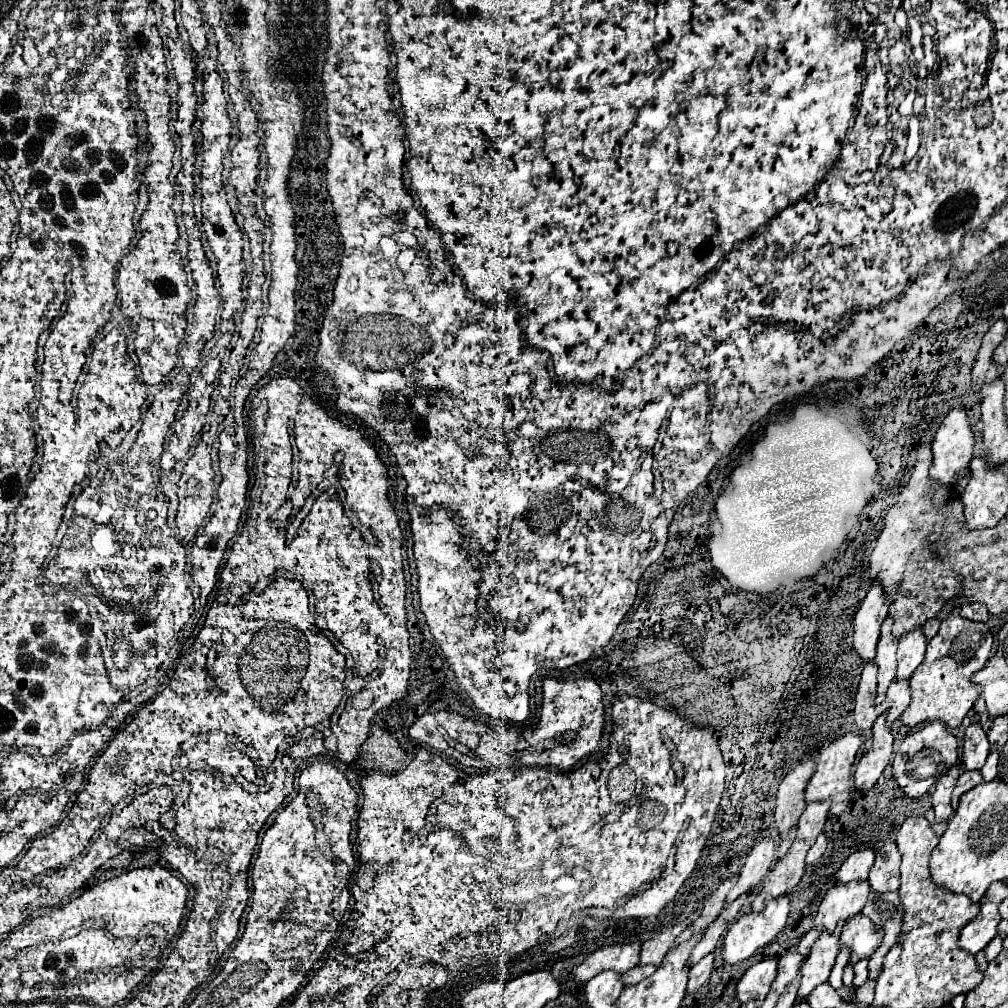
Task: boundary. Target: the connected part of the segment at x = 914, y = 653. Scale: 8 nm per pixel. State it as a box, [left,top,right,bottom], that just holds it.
[897,628,927,680]

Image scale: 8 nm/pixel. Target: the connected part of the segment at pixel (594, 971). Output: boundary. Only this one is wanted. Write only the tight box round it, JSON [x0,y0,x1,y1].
[575,942,641,982]

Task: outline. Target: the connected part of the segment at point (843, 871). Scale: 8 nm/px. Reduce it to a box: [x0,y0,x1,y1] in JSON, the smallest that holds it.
[837,848,875,884]

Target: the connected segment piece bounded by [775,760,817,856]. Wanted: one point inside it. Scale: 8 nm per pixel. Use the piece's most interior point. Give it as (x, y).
(790, 799)

